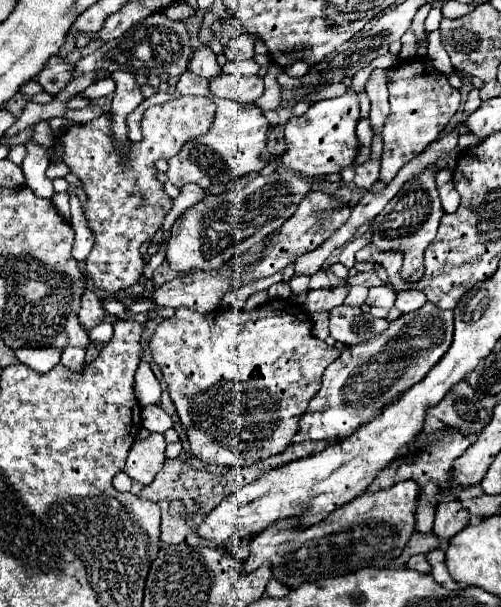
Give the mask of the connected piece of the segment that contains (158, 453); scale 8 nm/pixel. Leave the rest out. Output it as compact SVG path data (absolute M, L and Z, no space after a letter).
M150 434L144 440L136 440L126 460L126 474L140 484L150 484L164 466L164 450L166 442L162 434Z

